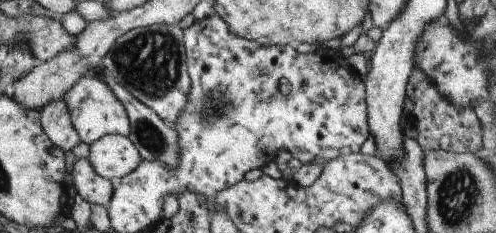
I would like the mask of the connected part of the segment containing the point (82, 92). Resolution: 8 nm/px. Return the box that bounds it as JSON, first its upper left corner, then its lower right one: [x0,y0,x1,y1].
[66,76,131,145]

